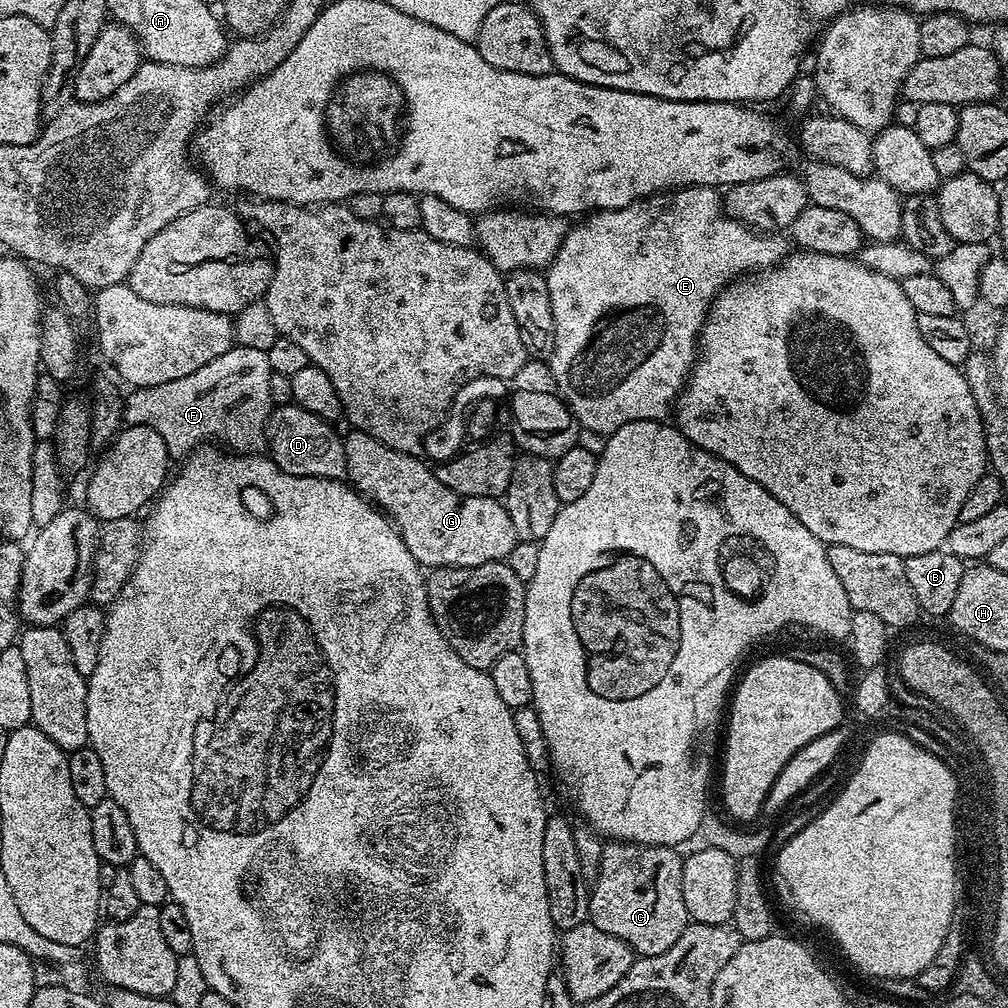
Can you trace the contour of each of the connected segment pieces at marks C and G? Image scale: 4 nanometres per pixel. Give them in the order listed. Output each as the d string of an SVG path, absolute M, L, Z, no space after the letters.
M608 842L603 845L601 868L597 880L591 883L588 898L588 920L598 930L622 938L637 957L657 956L686 930L690 917L682 898L682 870L684 862L675 847L653 844Z
M365 432L349 433L343 442L346 476L351 487L396 525L402 542L406 542L406 550L421 566L431 570L507 561L518 541L514 522L510 522L510 514L497 497L459 496L450 486L438 482L435 471L427 468L419 455L394 450Z

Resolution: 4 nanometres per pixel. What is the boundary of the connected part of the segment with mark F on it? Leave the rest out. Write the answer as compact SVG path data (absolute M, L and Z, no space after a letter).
M236 344L226 354L214 358L214 361L208 362L206 366L185 378L174 379L162 386L133 389L124 400L124 420L127 425L144 425L158 431L166 443L169 457L174 460L187 457L200 445L210 441L224 442L226 444L223 445L238 454L258 454L267 445L266 425L274 408L270 398L272 374L267 352L247 344Z

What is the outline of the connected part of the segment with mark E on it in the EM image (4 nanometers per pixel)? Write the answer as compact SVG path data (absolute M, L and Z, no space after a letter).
M690 186L689 188L669 190L655 196L646 196L643 200L636 200L625 208L597 210L585 215L576 223L569 227L554 262L546 269L550 306L554 310L554 326L556 327L556 345L550 361L552 377L556 379L556 387L560 395L564 397L564 403L571 408L580 428L611 434L630 422L667 421L673 415L676 402L679 400L681 392L684 391L684 385L692 375L692 365L698 359L698 337L701 330L704 329L704 320L708 316L708 311L712 309L713 300L729 284L739 281L749 274L755 274L779 264L789 255L789 241L785 237L785 241L780 237L783 235L757 232L755 228L745 226L741 220L730 218L724 212L721 193L710 186Z

